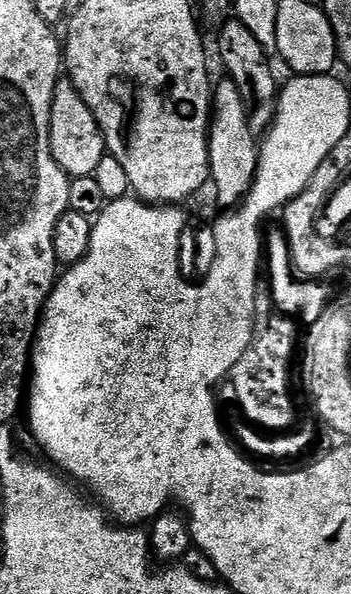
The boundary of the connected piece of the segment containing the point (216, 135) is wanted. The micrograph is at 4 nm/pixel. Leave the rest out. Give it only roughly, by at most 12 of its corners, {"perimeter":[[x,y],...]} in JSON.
{"perimeter":[[243,88],[212,95],[210,174],[226,209],[258,178],[260,143]]}

